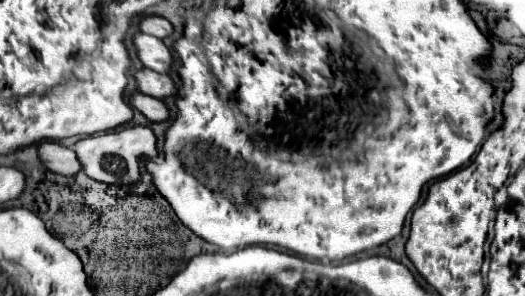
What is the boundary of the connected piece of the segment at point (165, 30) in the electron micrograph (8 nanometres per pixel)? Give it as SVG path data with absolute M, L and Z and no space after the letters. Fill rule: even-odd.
M146 16L140 22L140 30L144 34L150 34L150 36L166 38L166 36L170 36L174 32L174 26L166 18L162 18L162 16Z

